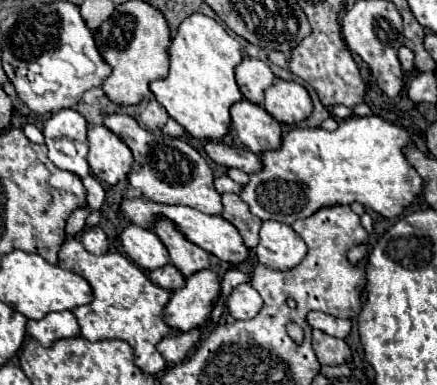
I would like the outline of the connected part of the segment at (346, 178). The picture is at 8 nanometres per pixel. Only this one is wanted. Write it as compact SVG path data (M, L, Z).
M377 115L371 117L347 117L339 123L335 131L325 131L321 127L295 127L283 135L283 143L275 151L261 153L263 169L249 173L249 181L241 189L241 199L249 203L251 211L261 219L275 219L281 223L295 223L297 219L305 219L327 205L351 205L353 201L359 201L365 207L371 207L385 219L395 219L401 215L403 209L407 209L413 199L421 193L421 177L415 173L415 169L407 163L403 155L403 147L411 141L409 131L403 127L397 127L393 123L383 121Z

